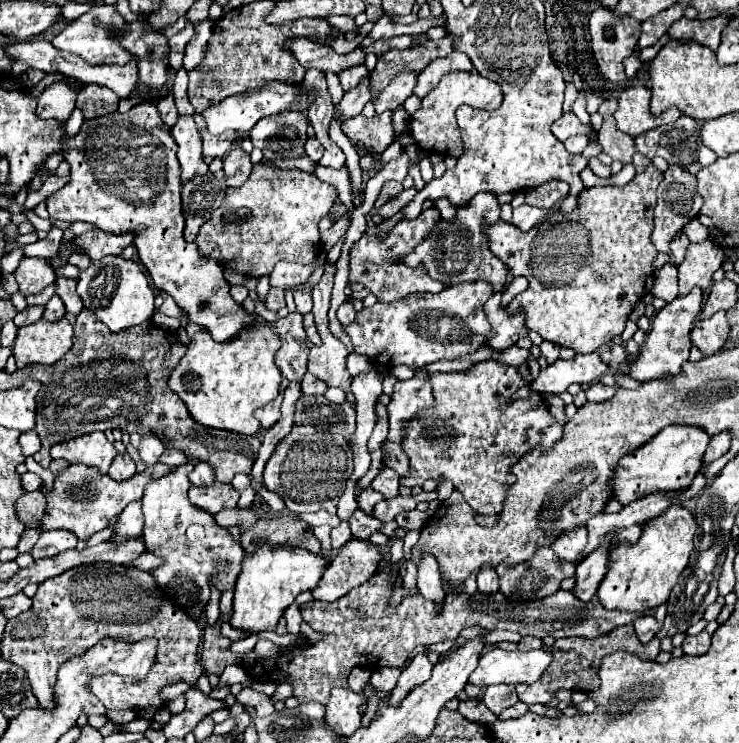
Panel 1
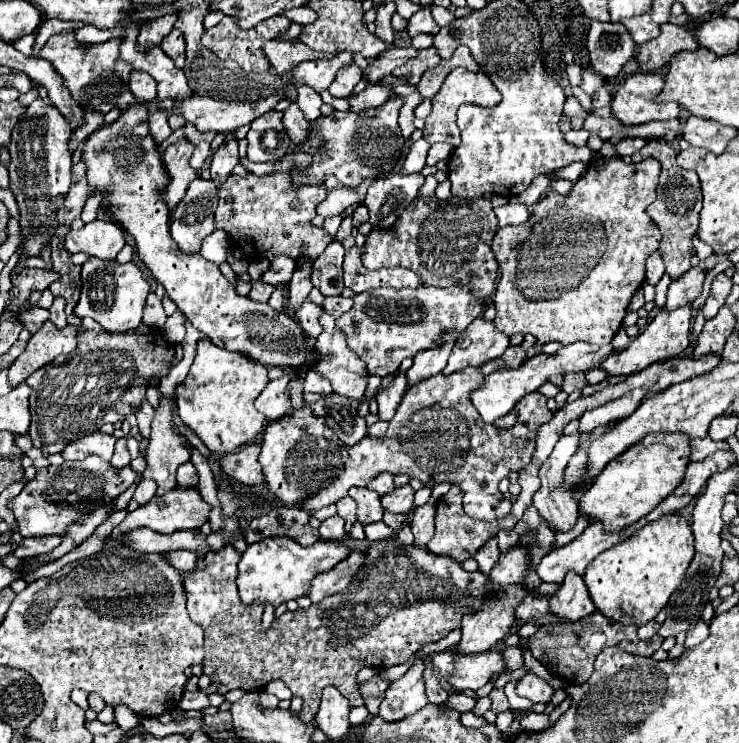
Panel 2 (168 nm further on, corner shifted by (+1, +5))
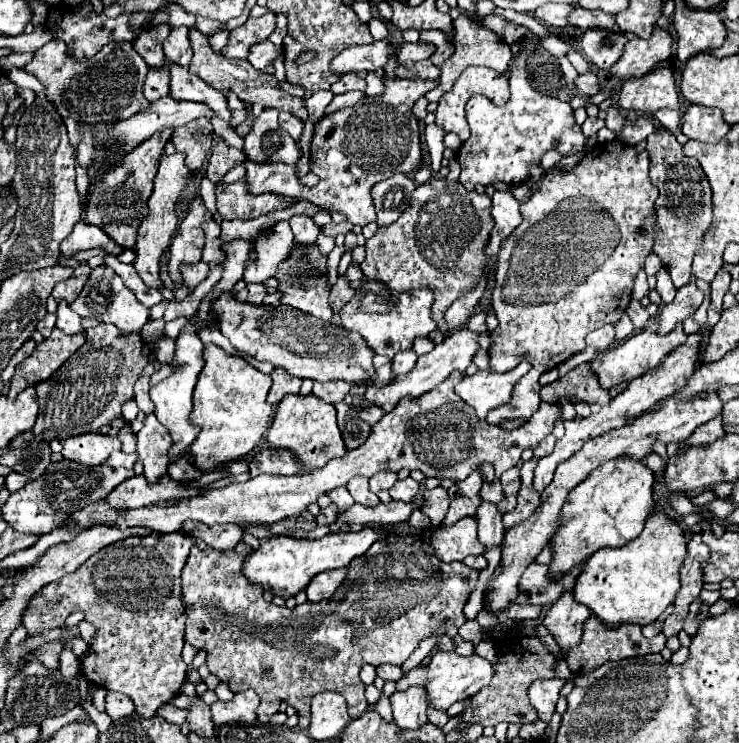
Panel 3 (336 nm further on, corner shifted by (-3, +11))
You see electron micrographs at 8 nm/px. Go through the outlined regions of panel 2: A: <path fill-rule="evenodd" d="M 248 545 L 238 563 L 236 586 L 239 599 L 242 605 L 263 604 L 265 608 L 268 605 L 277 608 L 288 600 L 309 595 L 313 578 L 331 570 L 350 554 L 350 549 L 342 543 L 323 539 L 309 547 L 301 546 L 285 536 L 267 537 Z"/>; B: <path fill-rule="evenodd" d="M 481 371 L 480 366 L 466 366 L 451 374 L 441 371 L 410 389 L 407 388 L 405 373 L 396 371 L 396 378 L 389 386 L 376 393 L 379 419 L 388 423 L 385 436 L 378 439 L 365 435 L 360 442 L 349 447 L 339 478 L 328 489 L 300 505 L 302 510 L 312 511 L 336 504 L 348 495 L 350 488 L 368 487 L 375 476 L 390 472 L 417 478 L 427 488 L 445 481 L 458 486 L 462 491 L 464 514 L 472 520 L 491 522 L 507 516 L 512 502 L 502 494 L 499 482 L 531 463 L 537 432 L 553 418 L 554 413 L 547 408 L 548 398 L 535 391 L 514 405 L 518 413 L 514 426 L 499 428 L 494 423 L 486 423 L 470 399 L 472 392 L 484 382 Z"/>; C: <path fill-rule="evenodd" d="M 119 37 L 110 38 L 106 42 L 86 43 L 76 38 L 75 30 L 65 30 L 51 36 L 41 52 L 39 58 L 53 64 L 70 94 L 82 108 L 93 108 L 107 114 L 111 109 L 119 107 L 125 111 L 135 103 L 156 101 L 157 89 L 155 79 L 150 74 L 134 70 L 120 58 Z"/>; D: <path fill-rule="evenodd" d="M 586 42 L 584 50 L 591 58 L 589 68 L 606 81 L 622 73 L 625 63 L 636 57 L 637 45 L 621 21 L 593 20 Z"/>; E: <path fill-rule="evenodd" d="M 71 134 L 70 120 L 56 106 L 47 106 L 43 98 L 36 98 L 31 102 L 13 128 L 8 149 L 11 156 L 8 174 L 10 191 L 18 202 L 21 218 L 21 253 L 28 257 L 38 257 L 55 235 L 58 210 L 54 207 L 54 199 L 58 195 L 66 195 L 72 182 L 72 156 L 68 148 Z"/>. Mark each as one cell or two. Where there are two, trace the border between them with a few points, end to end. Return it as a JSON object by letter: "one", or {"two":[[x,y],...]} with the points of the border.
{"A":"one","B":{"two":[[408,389],[402,395],[401,401],[396,407],[395,413],[388,420],[388,423]]},"C":{"two":[[133,70],[128,75],[127,86],[139,101]]},"D":"one","E":"one"}

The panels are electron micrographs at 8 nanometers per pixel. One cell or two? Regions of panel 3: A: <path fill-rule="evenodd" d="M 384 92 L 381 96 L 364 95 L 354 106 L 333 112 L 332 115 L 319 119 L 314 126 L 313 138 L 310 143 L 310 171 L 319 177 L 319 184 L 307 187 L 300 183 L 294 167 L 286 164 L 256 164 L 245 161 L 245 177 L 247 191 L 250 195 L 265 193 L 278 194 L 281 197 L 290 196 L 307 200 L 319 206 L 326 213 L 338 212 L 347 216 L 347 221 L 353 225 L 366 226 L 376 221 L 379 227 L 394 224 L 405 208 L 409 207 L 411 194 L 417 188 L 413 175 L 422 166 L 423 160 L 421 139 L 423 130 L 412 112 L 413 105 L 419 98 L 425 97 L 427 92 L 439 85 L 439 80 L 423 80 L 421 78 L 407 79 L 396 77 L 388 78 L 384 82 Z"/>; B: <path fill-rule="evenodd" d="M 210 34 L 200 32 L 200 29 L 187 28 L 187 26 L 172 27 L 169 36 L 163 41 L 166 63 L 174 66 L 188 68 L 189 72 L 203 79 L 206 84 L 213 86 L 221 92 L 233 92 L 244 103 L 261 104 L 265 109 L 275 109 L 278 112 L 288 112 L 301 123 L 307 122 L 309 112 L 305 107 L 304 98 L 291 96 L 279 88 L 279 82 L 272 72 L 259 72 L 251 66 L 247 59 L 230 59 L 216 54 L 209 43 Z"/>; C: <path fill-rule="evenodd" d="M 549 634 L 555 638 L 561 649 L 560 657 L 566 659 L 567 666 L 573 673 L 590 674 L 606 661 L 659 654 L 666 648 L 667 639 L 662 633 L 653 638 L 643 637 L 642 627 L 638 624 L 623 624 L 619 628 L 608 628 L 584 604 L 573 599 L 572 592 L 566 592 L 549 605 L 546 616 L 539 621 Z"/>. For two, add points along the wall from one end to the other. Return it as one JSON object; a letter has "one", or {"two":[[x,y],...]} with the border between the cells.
{"A":{"two":[[410,176],[407,174],[393,174],[378,181],[371,188],[369,193],[376,220]]},"B":{"two":[[189,28],[188,38],[192,56],[188,67]]},"C":{"two":[[592,615],[583,624],[580,642],[567,652],[566,658]]}}

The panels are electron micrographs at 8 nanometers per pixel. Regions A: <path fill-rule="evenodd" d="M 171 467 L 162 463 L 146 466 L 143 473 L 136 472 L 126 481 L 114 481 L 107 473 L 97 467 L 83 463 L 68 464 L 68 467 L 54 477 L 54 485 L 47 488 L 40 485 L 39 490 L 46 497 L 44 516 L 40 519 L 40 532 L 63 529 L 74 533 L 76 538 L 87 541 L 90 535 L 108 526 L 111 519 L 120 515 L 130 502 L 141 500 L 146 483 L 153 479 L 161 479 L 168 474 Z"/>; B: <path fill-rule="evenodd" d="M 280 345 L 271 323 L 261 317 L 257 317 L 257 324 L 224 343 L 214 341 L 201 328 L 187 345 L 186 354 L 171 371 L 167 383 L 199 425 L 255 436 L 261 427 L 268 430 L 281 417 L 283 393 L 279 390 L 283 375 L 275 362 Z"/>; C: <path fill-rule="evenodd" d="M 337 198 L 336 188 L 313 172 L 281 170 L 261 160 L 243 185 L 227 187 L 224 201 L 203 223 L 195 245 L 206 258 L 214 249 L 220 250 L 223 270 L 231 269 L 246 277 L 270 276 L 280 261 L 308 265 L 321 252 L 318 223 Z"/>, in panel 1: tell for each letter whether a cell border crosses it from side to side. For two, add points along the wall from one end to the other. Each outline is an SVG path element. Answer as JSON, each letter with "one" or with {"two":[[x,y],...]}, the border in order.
{"A":"one","B":{"two":[[279,391],[274,398],[260,406],[253,413],[261,426]]},"C":"one"}

